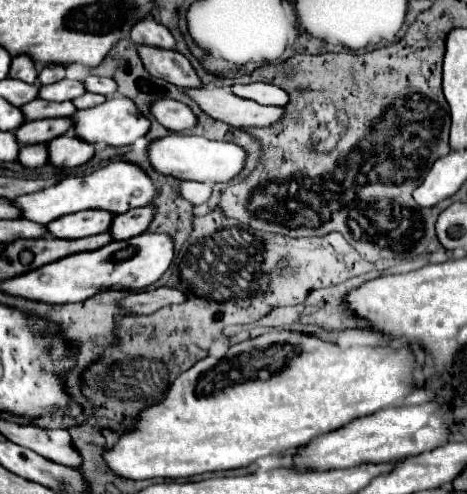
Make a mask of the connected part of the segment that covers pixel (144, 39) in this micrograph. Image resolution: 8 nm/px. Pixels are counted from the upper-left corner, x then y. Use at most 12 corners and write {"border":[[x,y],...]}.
{"border":[[142,18],[130,30],[136,44],[174,50],[174,38],[154,18]]}

